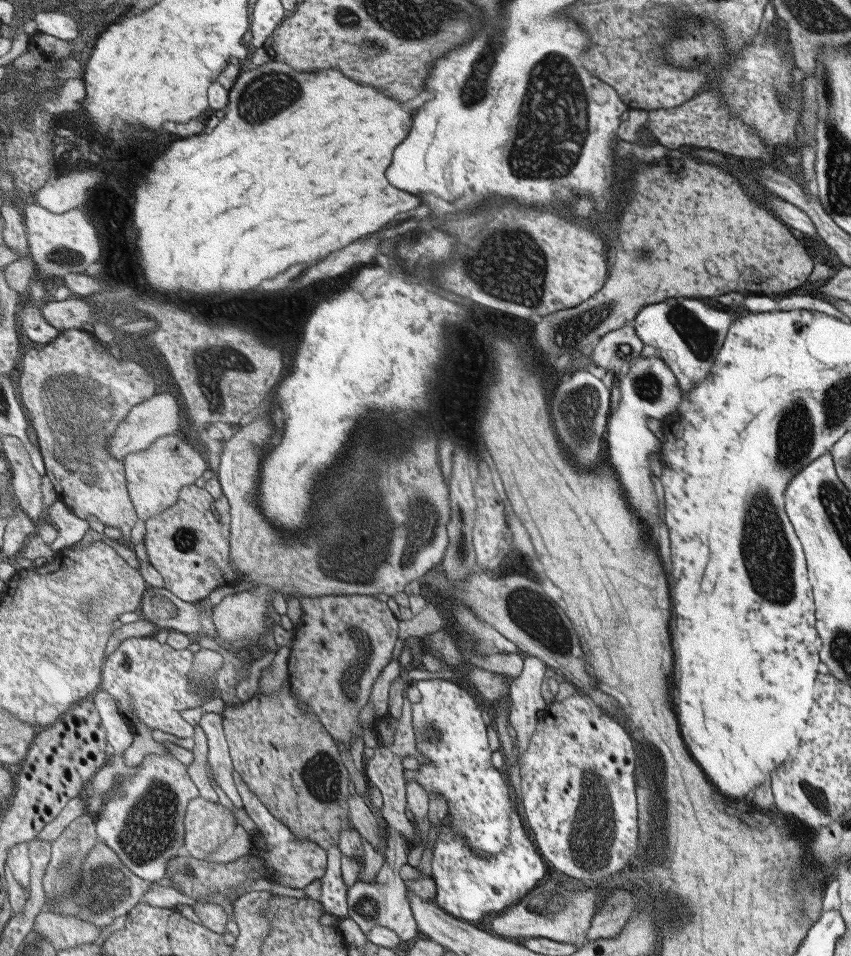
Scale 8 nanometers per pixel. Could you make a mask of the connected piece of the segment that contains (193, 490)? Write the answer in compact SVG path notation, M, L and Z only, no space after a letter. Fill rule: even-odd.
M188 486L182 490L180 499L174 507L160 514L158 517L150 519L147 523L147 535L145 544L151 564L164 576L165 587L175 592L182 600L186 602L203 602L209 596L212 596L220 588L230 589L230 587L239 582L241 571L234 567L234 558L232 558L232 514L231 502L224 495L214 498L206 488L200 486ZM222 502L222 514L224 522L214 512L214 504Z

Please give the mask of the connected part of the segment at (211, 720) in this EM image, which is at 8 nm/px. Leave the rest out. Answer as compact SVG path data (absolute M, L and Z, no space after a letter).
M210 712L203 714L199 725L205 728L209 736L209 757L214 781L225 791L237 808L244 809L246 803L234 776L237 768L225 727L226 722L227 718L224 714Z

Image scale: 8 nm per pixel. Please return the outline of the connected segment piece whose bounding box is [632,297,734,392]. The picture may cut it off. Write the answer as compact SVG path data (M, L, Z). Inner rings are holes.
M672 297L642 308L632 324L640 340L648 346L654 346L659 357L679 377L680 388L689 392L710 374L710 368L716 362L716 354L724 346L724 338L732 326L732 320L732 314L706 306L698 299Z

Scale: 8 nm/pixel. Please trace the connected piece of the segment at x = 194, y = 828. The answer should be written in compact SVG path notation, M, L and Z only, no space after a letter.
M195 798L187 812L187 848L199 859L209 858L234 836L239 824L232 810L207 798Z

